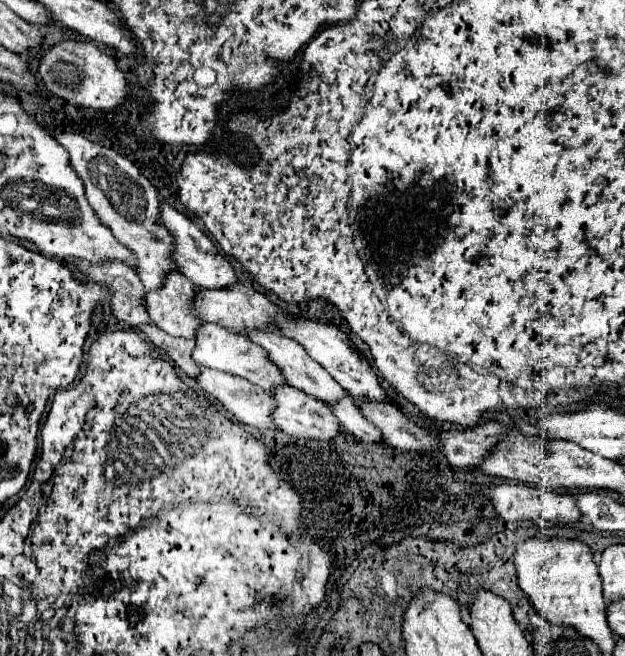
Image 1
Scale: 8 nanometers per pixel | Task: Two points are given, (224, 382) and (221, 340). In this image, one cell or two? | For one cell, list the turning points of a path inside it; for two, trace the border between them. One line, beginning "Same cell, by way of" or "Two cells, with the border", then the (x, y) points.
Two cells, with the border (200, 366), (233, 373), (233, 375), (247, 379), (247, 381), (258, 385), (261, 389), (271, 392)

